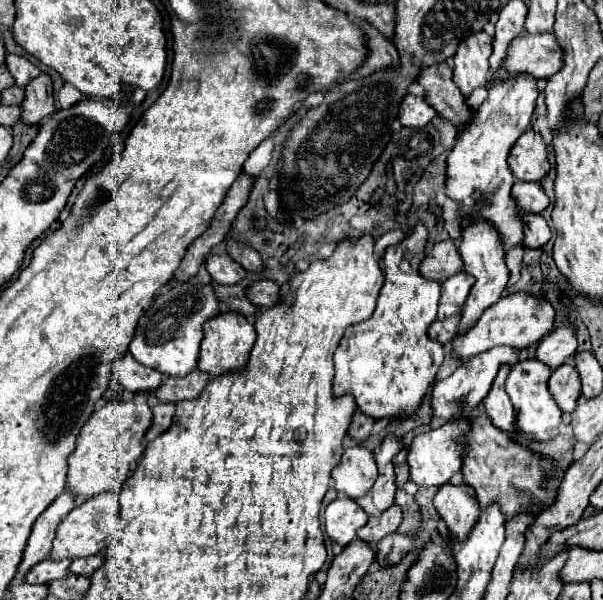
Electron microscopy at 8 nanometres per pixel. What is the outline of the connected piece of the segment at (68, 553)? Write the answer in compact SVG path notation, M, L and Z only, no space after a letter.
M103 491L91 499L87 499L85 503L77 505L57 527L57 535L53 539L53 549L49 553L49 557L53 561L61 561L61 559L79 559L79 557L89 557L93 553L99 553L105 545L107 545L107 523L105 517L109 513L117 513L119 511L119 503L117 503L117 493L113 491Z

